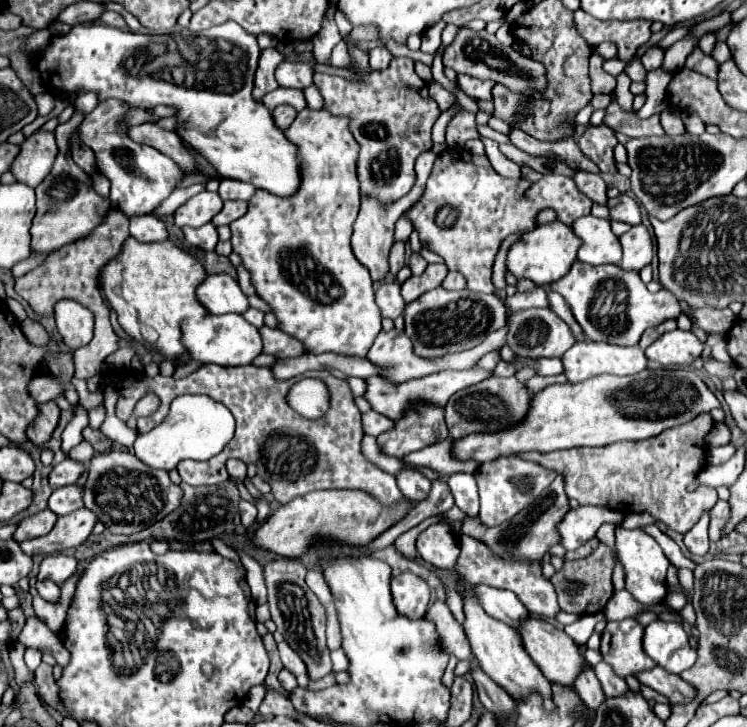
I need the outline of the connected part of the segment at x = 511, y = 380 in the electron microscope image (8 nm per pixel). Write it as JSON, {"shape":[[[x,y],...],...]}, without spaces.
{"shape":[[[491,377],[483,383],[457,391],[445,405],[445,423],[453,439],[463,439],[473,433],[497,433],[521,423],[531,407],[529,391],[517,377]]]}

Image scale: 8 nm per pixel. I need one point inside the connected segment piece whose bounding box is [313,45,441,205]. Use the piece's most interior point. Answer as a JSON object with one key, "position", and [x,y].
{"position":[391,113]}

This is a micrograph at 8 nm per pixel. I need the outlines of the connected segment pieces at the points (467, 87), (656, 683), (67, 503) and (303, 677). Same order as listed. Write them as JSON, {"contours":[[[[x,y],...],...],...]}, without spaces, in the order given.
{"contours":[[[[459,75],[457,79],[459,87],[473,99],[483,99],[483,101],[491,101],[491,89],[495,83],[491,81],[481,81],[481,79],[471,79],[469,75]]],[[[653,667],[649,671],[641,671],[635,675],[641,685],[647,685],[655,689],[657,693],[669,697],[671,703],[685,703],[687,699],[693,699],[695,689],[689,687],[679,675],[671,675],[663,671],[661,667]]],[[[67,485],[67,487],[59,487],[53,491],[53,495],[49,497],[49,509],[57,515],[69,515],[73,511],[77,511],[83,505],[83,491],[77,485]]],[[[285,641],[279,643],[279,655],[281,655],[283,667],[289,669],[289,671],[297,677],[299,687],[307,687],[307,683],[309,683],[309,679],[307,679],[307,669],[303,667],[303,661],[299,659],[299,655],[297,655]]]]}

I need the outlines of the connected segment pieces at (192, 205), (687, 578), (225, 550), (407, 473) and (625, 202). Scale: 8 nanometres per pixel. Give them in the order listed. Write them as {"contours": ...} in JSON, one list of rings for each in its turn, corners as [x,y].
{"contours":[[[[201,191],[199,195],[191,197],[185,205],[181,205],[175,213],[175,225],[177,227],[201,227],[205,223],[209,223],[213,219],[213,215],[217,215],[221,211],[223,201],[219,199],[217,193],[209,193],[209,191]]],[[[679,569],[679,581],[681,581],[681,587],[687,591],[687,603],[691,603],[691,599],[693,599],[693,573],[689,569]]],[[[213,539],[211,541],[213,543],[213,549],[219,553],[219,555],[223,555],[223,557],[227,557],[227,559],[233,559],[233,561],[237,561],[239,563],[239,557],[237,557],[237,553],[229,547],[229,545],[225,545],[221,539]]],[[[403,463],[403,469],[395,475],[395,479],[397,479],[403,495],[415,503],[423,501],[431,491],[431,481],[409,463]]],[[[619,195],[615,199],[609,199],[607,207],[609,207],[609,221],[623,221],[629,225],[641,223],[639,205],[629,195]]]]}

